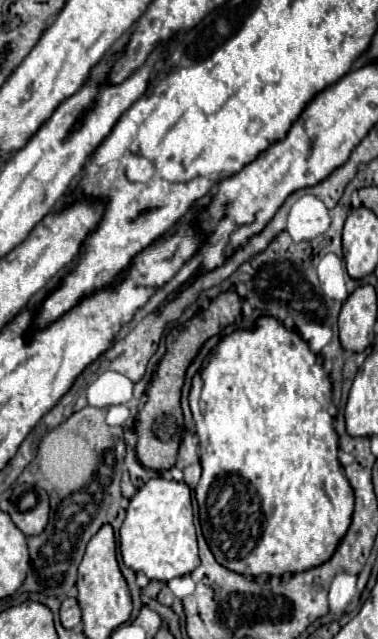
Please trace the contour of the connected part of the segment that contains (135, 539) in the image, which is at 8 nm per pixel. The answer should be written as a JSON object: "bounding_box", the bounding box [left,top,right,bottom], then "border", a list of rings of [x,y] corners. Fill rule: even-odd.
{"bounding_box":[121,478,201,580],"border":[[[151,478],[137,490],[121,526],[123,562],[135,572],[145,572],[149,580],[171,580],[193,572],[201,560],[197,554],[197,534],[191,510],[191,490],[185,482]]]}

